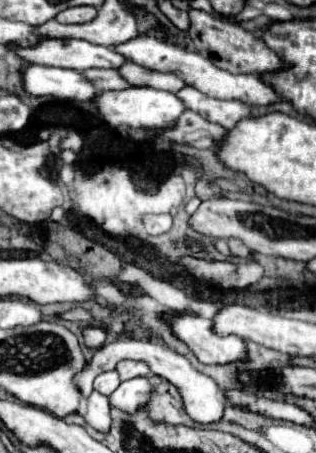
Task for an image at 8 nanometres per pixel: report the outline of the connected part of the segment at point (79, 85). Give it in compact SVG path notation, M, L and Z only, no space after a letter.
M31 64L23 74L25 88L31 96L53 96L61 100L93 102L99 90L77 70Z

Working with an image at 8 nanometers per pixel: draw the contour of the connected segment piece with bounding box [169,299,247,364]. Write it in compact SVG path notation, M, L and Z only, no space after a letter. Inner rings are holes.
M194 299L191 304L192 314L178 314L169 318L169 324L175 332L175 336L179 340L183 340L199 358L199 362L203 364L225 364L225 362L235 362L235 360L243 360L247 356L247 348L245 342L239 336L219 336L213 332L213 318L215 314L221 310L222 304L211 301ZM209 318L209 320L205 320Z

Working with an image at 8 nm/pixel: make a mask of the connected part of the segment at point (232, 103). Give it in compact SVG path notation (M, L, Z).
M193 86L183 88L183 92L179 92L177 96L183 100L183 104L187 104L189 110L197 112L209 122L221 124L227 130L233 130L239 120L253 116L251 108L241 100L217 100L199 92Z

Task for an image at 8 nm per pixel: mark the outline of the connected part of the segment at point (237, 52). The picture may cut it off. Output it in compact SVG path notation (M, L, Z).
M189 10L191 16L191 28L189 28L189 36L193 38L193 46L195 50L211 60L217 68L223 68L227 72L233 74L269 74L269 72L279 72L285 70L287 64L255 34L251 34L249 30L241 28L239 24L231 24L231 22L223 22L213 18L207 12L199 12L199 10Z

